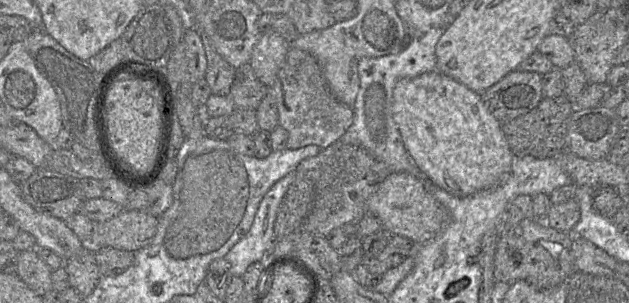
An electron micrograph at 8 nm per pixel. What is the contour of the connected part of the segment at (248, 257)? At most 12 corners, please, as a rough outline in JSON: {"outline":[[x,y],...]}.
{"outline":[[288,173],[263,197],[250,230],[224,257],[242,277],[274,243],[278,208],[295,178]]}

